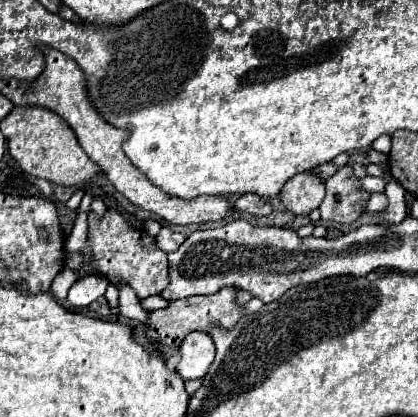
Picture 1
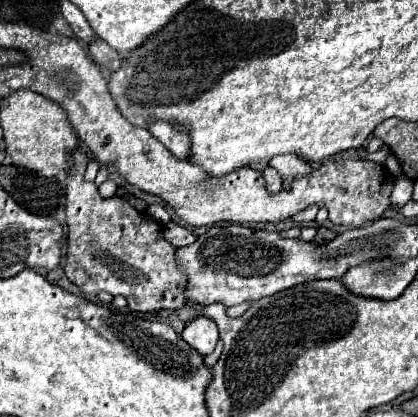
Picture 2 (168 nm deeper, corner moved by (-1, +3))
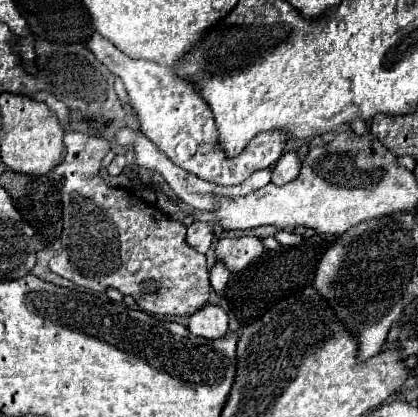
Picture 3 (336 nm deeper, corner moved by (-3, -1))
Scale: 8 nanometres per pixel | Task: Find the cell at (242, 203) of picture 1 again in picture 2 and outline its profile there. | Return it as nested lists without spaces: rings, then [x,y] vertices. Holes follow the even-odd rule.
[[[268,166],[268,168],[262,172],[262,176],[264,176],[264,180],[266,180],[268,194],[278,194],[278,192],[282,190],[282,180],[280,180],[280,176],[278,176],[278,172],[276,172],[274,168]]]

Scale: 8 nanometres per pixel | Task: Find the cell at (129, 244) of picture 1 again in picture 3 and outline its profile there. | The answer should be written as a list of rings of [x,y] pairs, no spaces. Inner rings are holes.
[[[66,132],[64,146],[66,156],[52,172],[62,196],[62,252],[50,260],[50,270],[94,292],[112,286],[130,294],[148,314],[184,316],[206,304],[212,288],[206,256],[188,246],[186,226],[102,180],[100,162],[112,148],[106,138]]]

